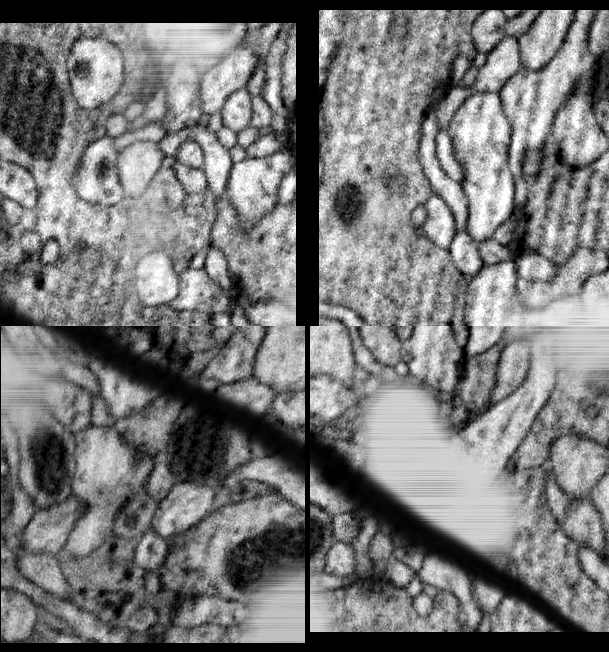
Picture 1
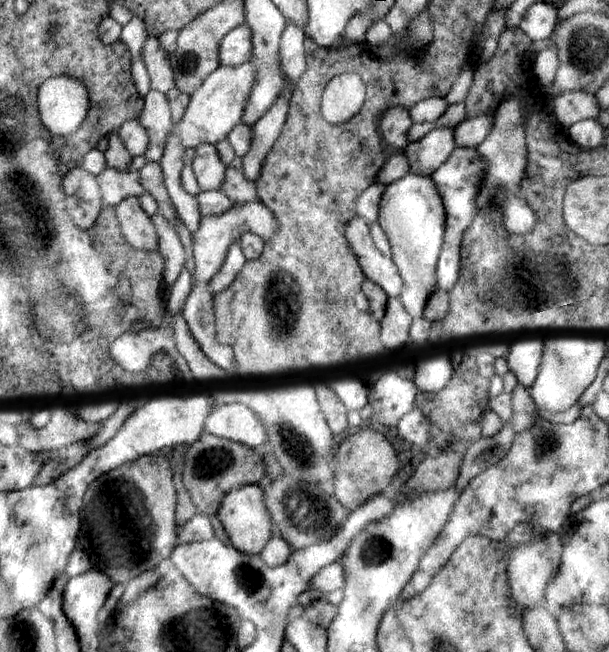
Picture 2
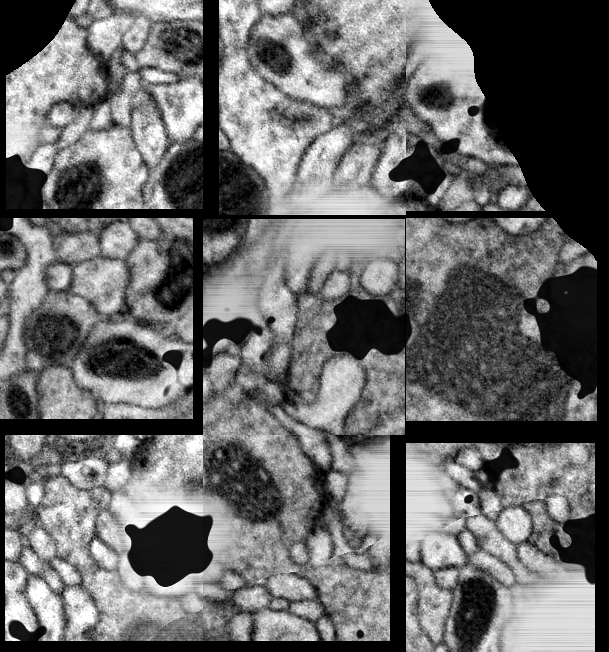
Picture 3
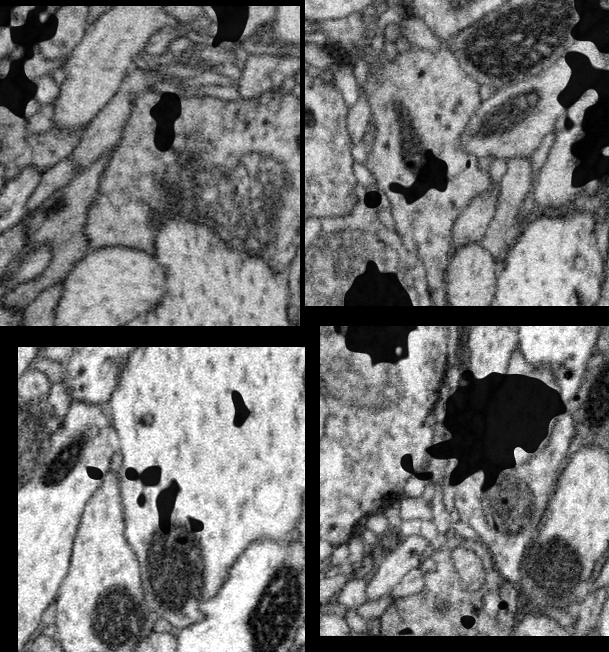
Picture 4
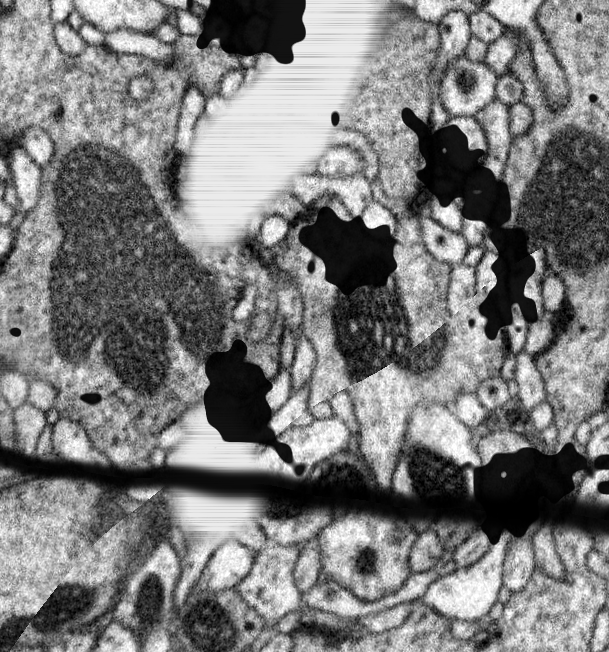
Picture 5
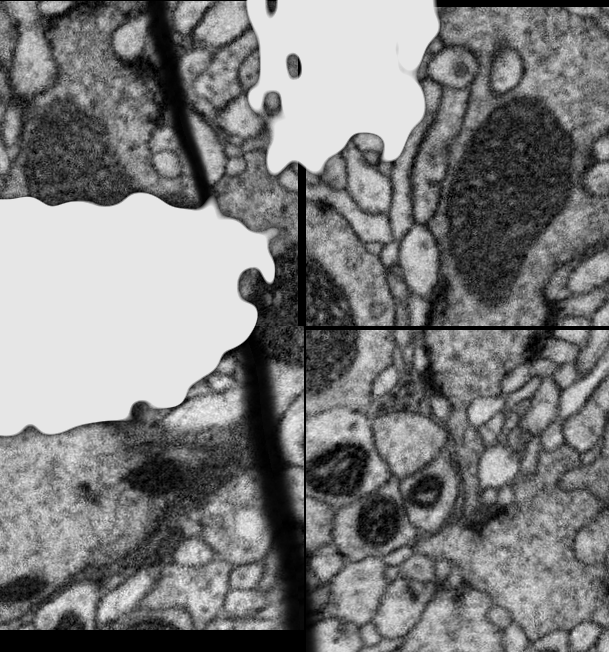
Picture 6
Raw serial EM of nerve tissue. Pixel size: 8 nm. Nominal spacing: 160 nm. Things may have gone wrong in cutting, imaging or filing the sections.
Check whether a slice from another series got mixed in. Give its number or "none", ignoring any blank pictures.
4

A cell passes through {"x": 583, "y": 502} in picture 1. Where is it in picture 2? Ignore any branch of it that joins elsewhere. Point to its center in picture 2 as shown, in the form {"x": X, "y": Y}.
{"x": 543, "y": 634}

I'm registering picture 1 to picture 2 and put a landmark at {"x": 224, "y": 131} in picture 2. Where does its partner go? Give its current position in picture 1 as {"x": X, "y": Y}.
{"x": 266, "y": 85}

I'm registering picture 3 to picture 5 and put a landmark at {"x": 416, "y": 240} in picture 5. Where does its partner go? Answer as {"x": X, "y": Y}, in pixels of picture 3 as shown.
{"x": 234, "y": 545}

